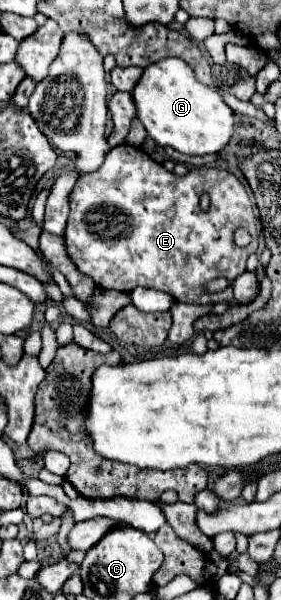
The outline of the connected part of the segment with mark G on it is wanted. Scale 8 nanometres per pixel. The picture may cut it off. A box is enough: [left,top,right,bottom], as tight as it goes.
[133,57,233,155]

